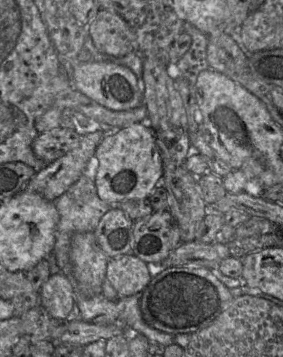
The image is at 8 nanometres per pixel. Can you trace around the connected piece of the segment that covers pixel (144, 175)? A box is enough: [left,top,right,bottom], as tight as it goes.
[95,121,163,204]

